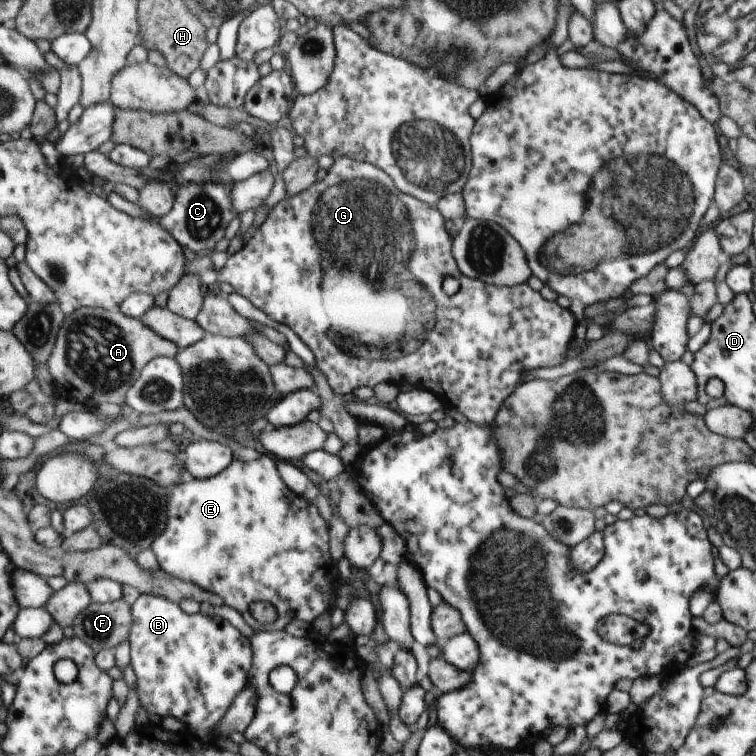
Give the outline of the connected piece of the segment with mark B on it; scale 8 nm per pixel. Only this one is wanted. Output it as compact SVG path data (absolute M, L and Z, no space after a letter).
M142 594L132 605L133 624L130 634L132 668L137 678L139 704L150 714L172 716L185 724L187 729L205 742L213 742L221 730L221 722L229 712L229 706L249 686L256 652L252 638L243 636L221 616L189 615L179 604L157 595Z

